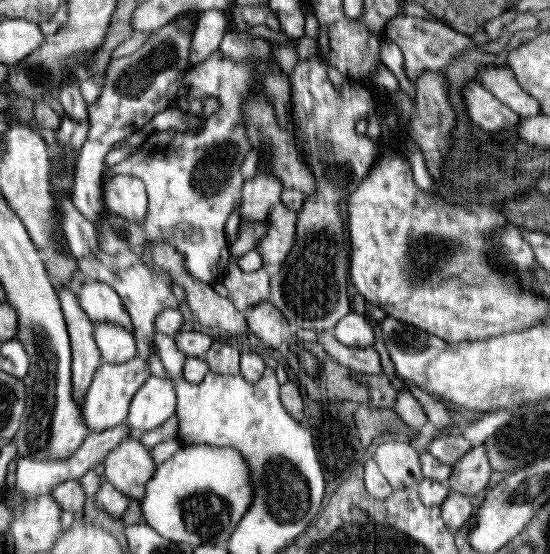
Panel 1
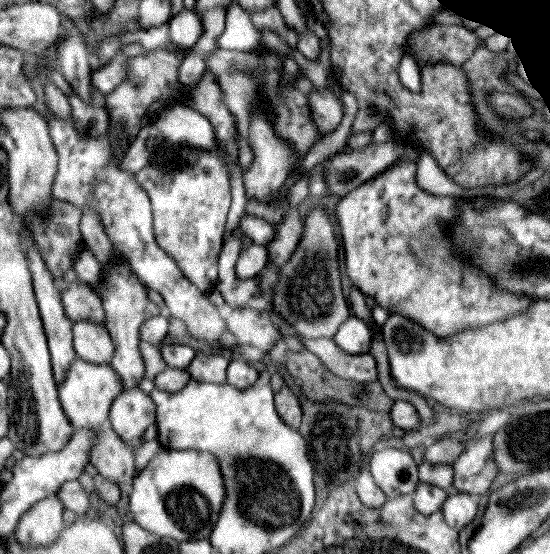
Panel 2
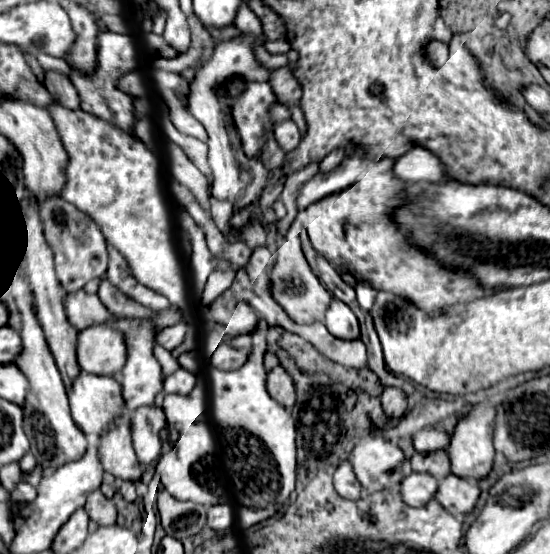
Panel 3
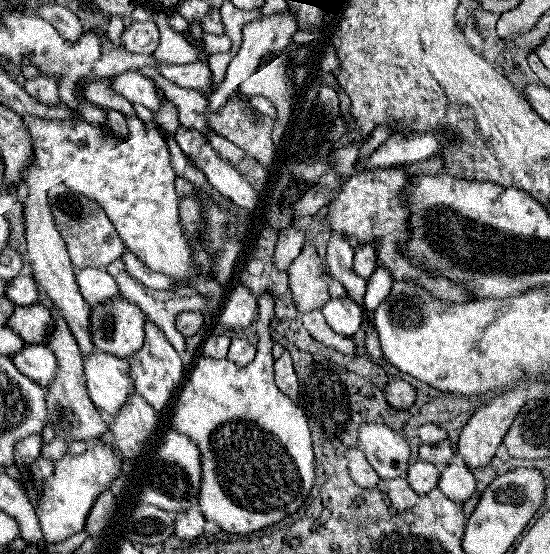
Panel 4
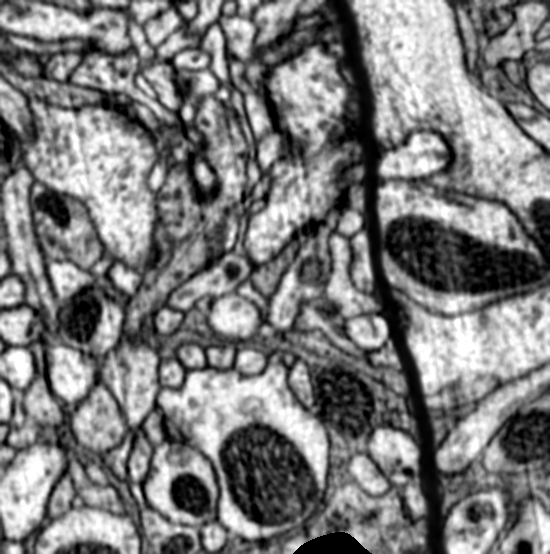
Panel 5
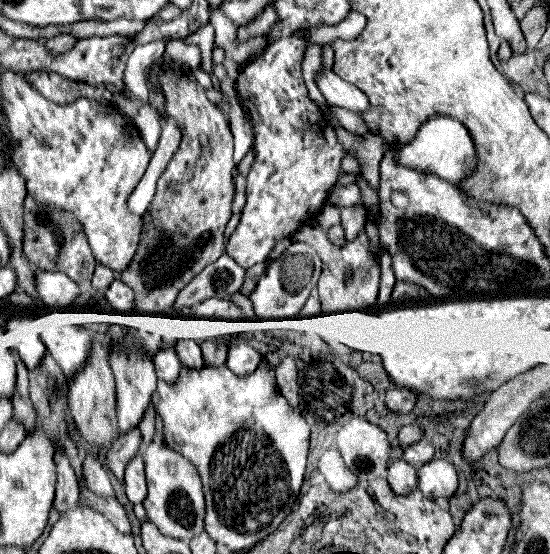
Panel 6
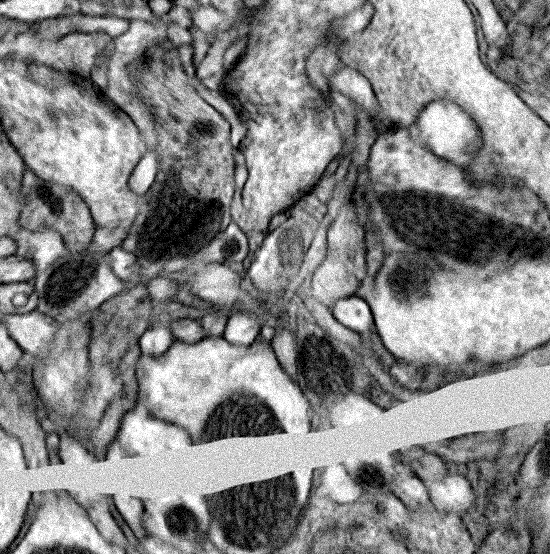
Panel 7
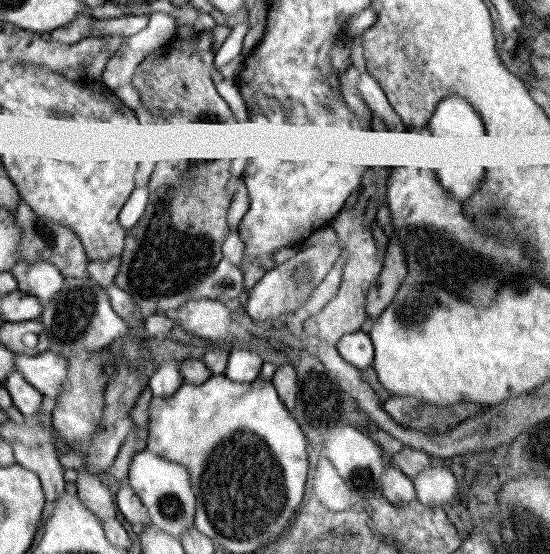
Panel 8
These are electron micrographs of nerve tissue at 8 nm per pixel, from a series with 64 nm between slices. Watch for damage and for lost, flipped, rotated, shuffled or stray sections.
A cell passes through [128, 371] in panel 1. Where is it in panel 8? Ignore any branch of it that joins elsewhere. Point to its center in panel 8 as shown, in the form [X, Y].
[45, 372]

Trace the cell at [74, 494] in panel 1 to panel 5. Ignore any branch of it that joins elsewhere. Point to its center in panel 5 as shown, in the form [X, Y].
[108, 498]

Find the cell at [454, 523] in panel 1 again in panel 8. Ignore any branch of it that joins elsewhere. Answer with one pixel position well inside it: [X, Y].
[435, 486]

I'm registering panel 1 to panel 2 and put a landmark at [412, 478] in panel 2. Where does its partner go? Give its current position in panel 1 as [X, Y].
[411, 468]

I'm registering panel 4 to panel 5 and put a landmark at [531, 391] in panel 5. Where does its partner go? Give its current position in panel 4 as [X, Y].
[548, 376]

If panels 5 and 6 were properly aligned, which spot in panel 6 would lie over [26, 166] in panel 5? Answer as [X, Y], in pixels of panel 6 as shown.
[20, 174]

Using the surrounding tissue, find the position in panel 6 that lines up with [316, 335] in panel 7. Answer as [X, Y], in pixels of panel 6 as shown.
[320, 356]

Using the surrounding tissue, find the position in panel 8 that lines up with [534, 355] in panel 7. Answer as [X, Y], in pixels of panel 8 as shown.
[526, 398]

